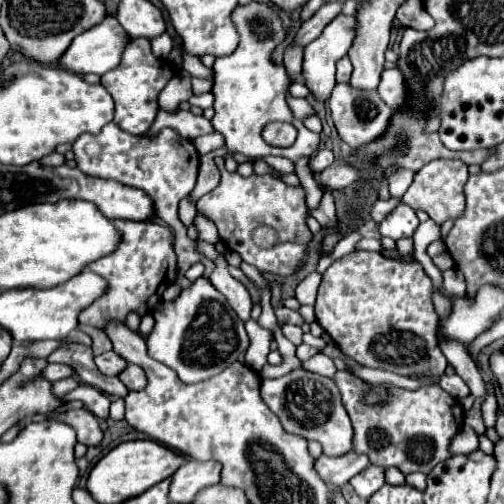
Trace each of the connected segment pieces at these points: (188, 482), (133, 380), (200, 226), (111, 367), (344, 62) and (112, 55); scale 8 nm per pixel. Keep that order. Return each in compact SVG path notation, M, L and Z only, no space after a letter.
M185 461L175 473L169 489L169 499L173 503L191 503L197 493L205 487L217 485L221 477L221 465L217 461Z
M129 365L119 377L121 377L121 381L125 381L125 385L127 385L131 391L143 389L143 387L147 385L147 377L145 377L143 369L137 367L137 365Z
M197 213L197 217L195 217L193 225L197 227L199 239L203 239L203 241L209 241L209 243L217 243L217 241L219 241L217 227L215 227L215 223L213 223L213 221L211 221L207 215L203 215L203 213Z
M115 351L97 355L95 357L95 363L97 363L97 367L99 367L99 371L103 375L119 375L127 367L127 361L121 355L117 355Z
M343 57L337 63L337 83L347 83L349 77L351 77L351 69L353 69L353 65L351 65L349 57Z
M105 17L99 25L77 35L61 55L59 65L77 75L105 75L121 61L121 45L129 41L115 17Z

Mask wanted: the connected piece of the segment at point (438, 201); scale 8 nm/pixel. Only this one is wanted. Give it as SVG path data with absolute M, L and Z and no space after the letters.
M437 159L425 165L421 171L415 173L415 179L407 193L401 197L403 203L411 205L413 209L423 209L429 213L429 217L435 223L445 223L447 219L457 219L465 209L465 197L463 197L463 185L467 181L467 165L459 159Z

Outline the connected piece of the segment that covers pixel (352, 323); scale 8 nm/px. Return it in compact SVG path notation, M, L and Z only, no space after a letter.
M353 251L323 273L315 303L317 323L359 365L399 375L443 375L447 359L437 341L431 287L419 261L391 261L373 251Z

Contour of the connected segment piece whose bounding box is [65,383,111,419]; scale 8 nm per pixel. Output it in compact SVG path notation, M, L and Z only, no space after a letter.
M81 383L77 389L73 389L73 393L67 393L65 395L67 401L73 401L73 399L79 399L83 401L83 405L99 419L107 419L109 417L109 397L105 393L101 393L99 389L91 387L91 385L85 385Z

